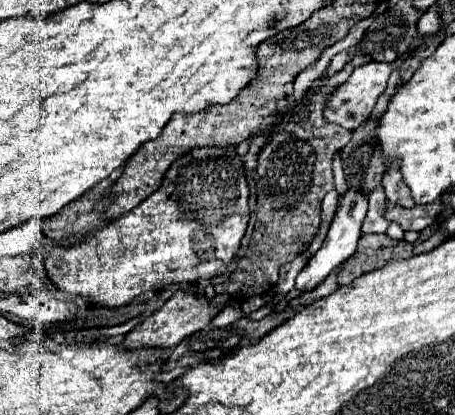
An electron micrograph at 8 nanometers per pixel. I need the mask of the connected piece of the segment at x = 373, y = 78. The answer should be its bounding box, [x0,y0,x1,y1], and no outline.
[324,63,392,131]

